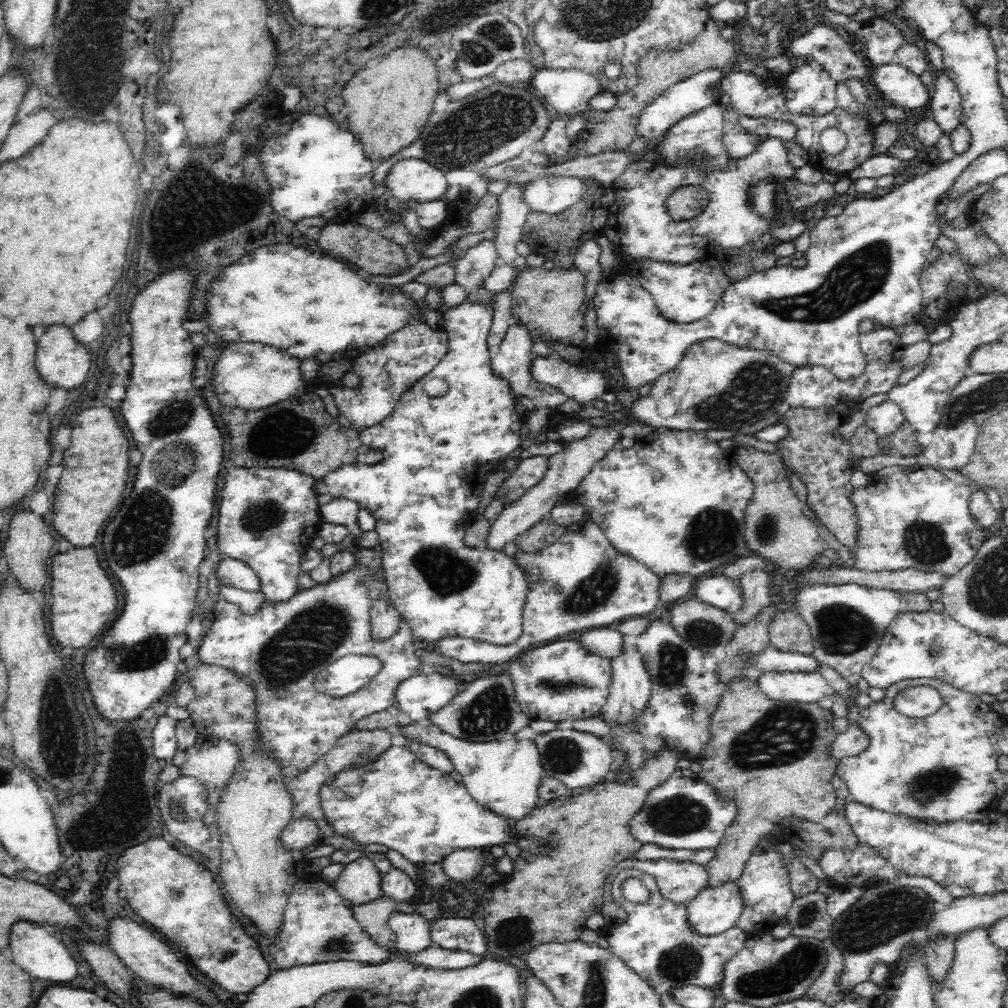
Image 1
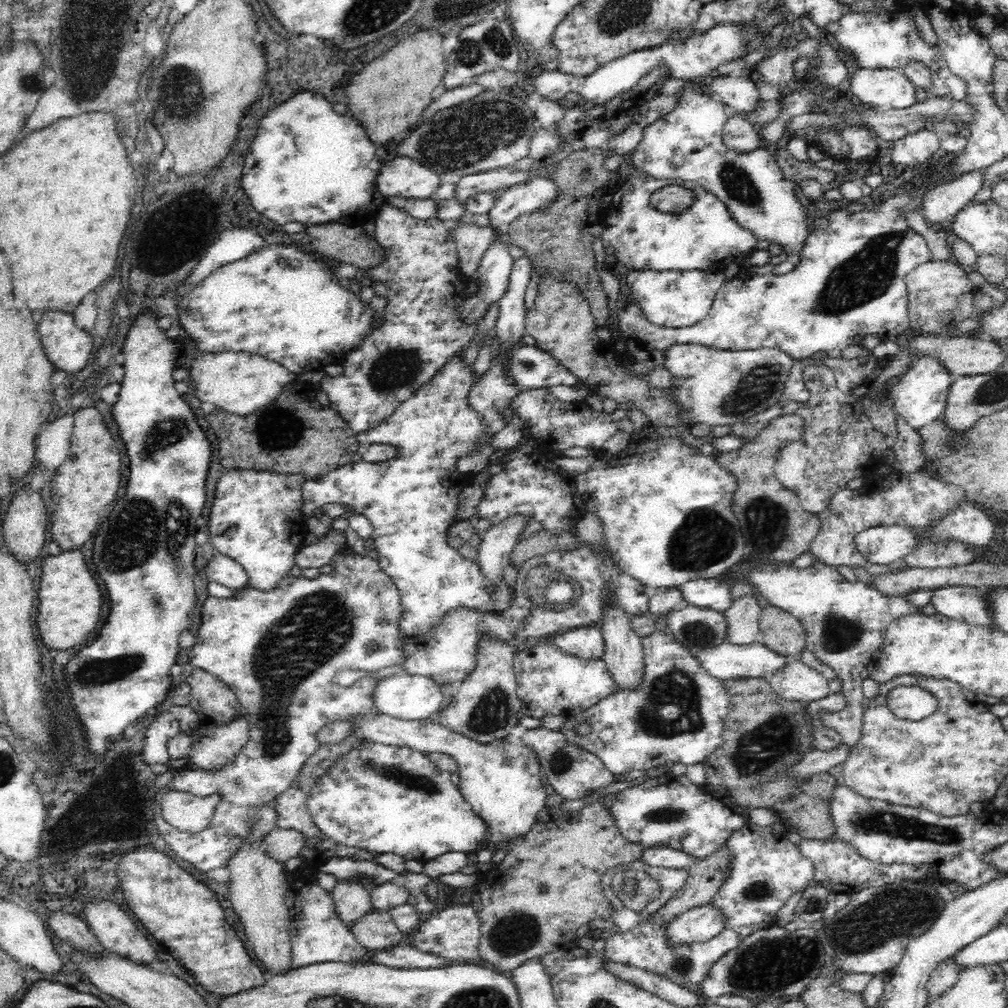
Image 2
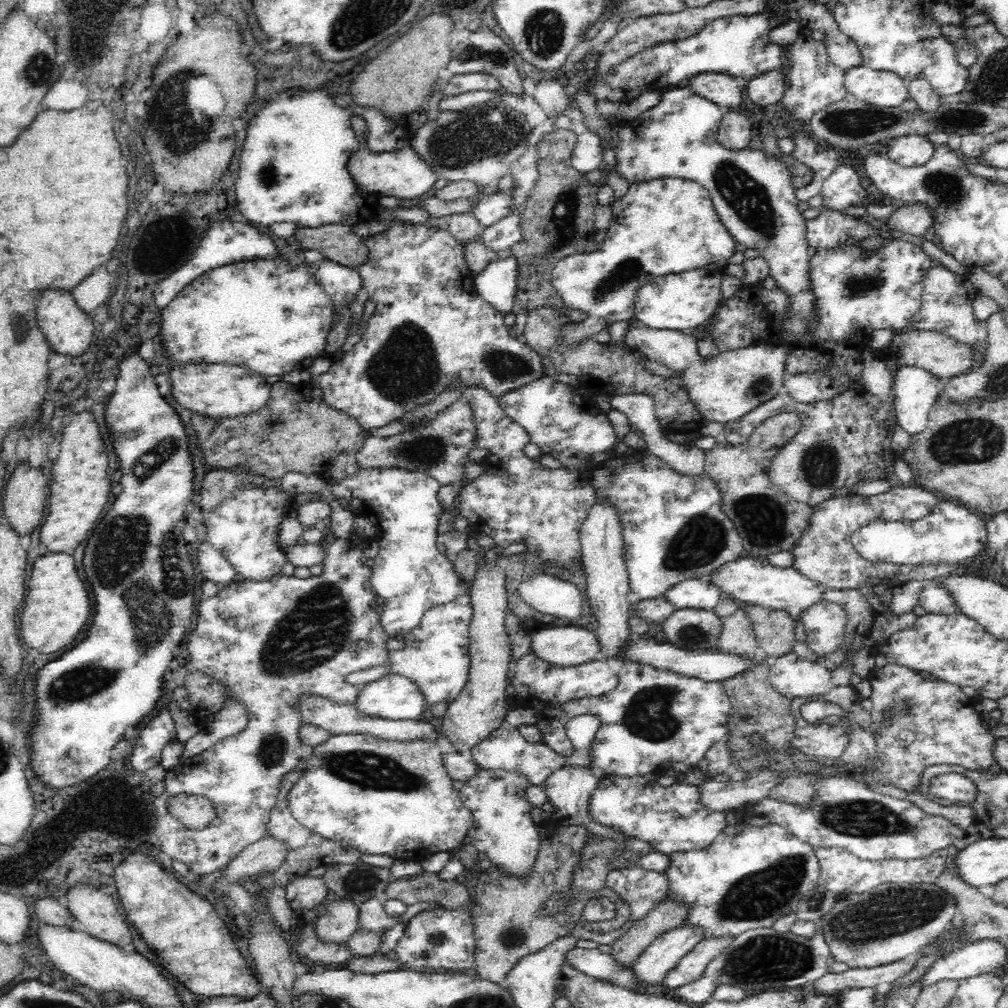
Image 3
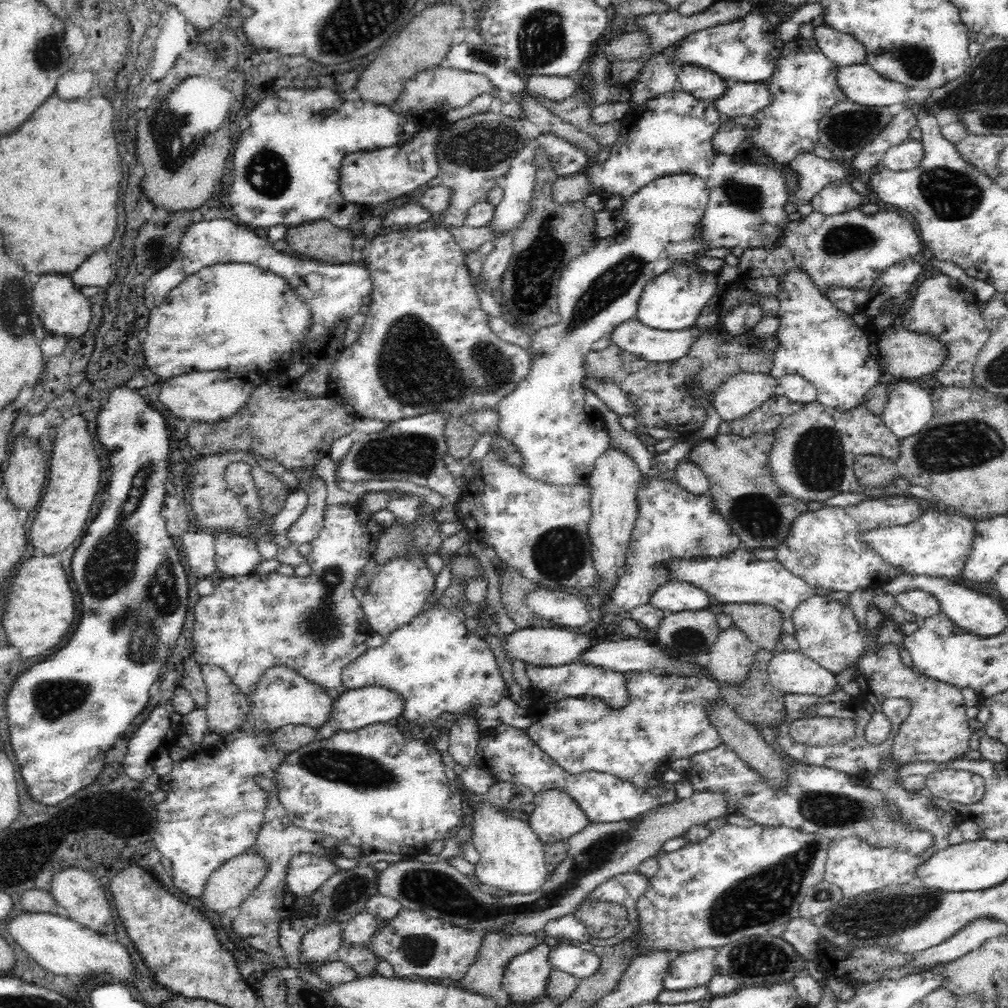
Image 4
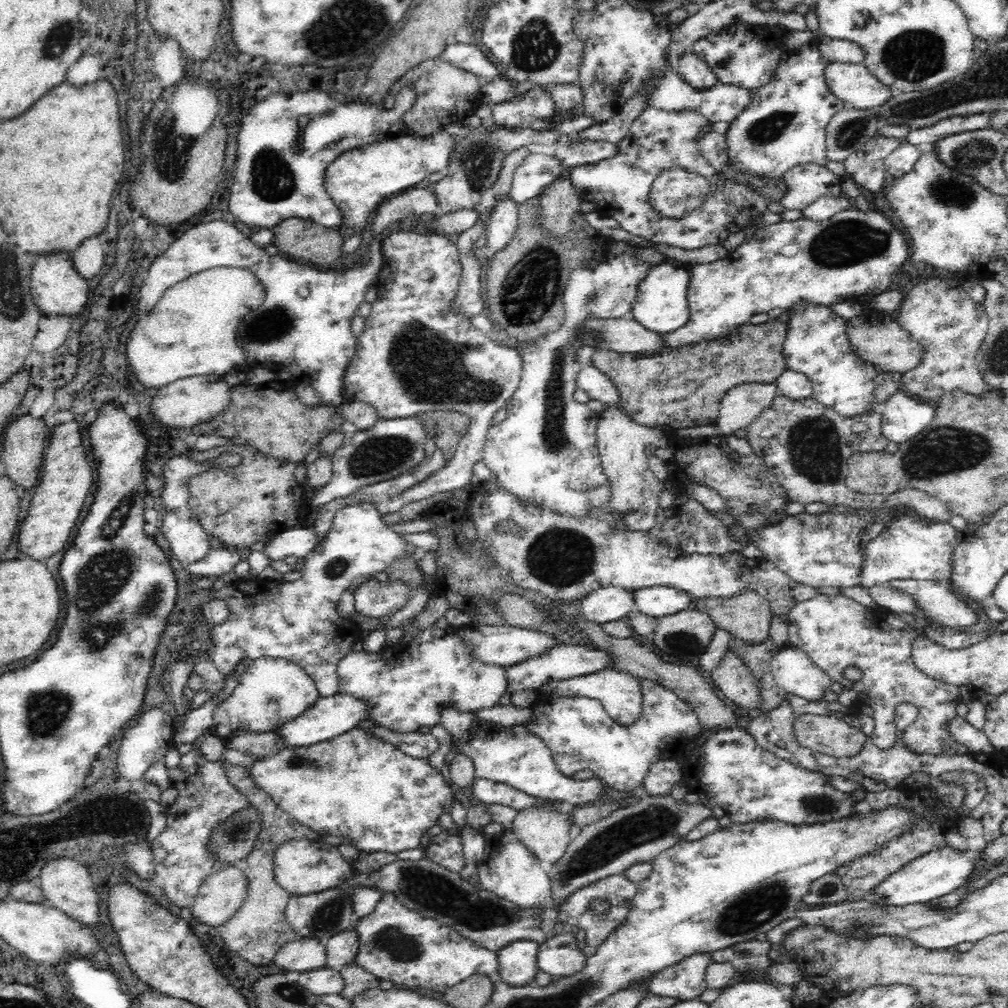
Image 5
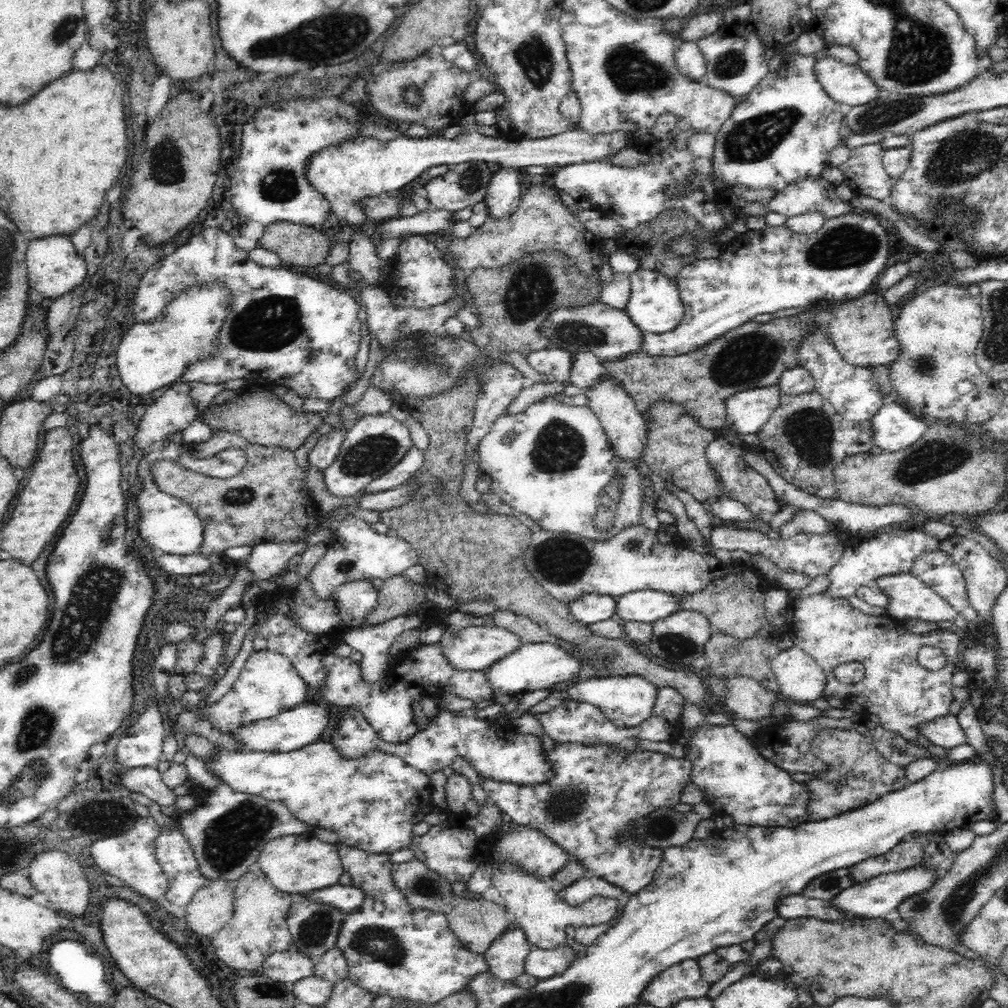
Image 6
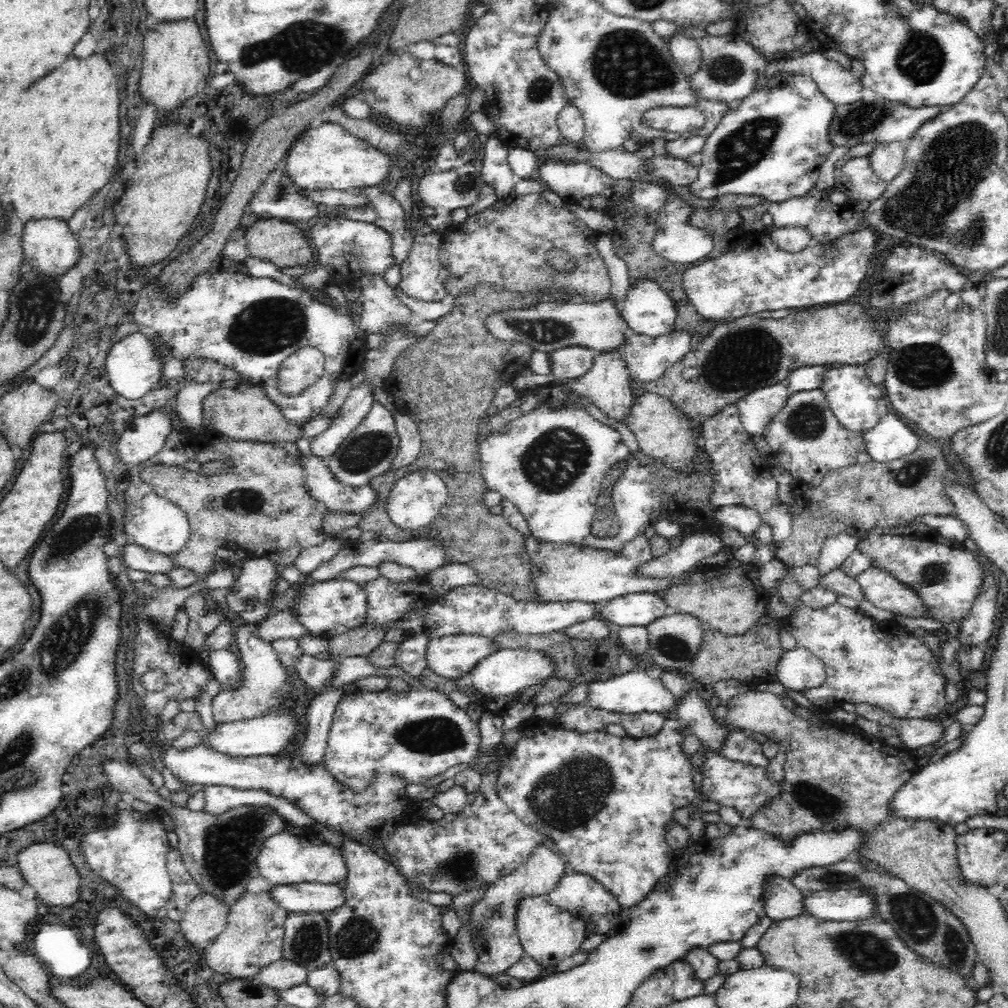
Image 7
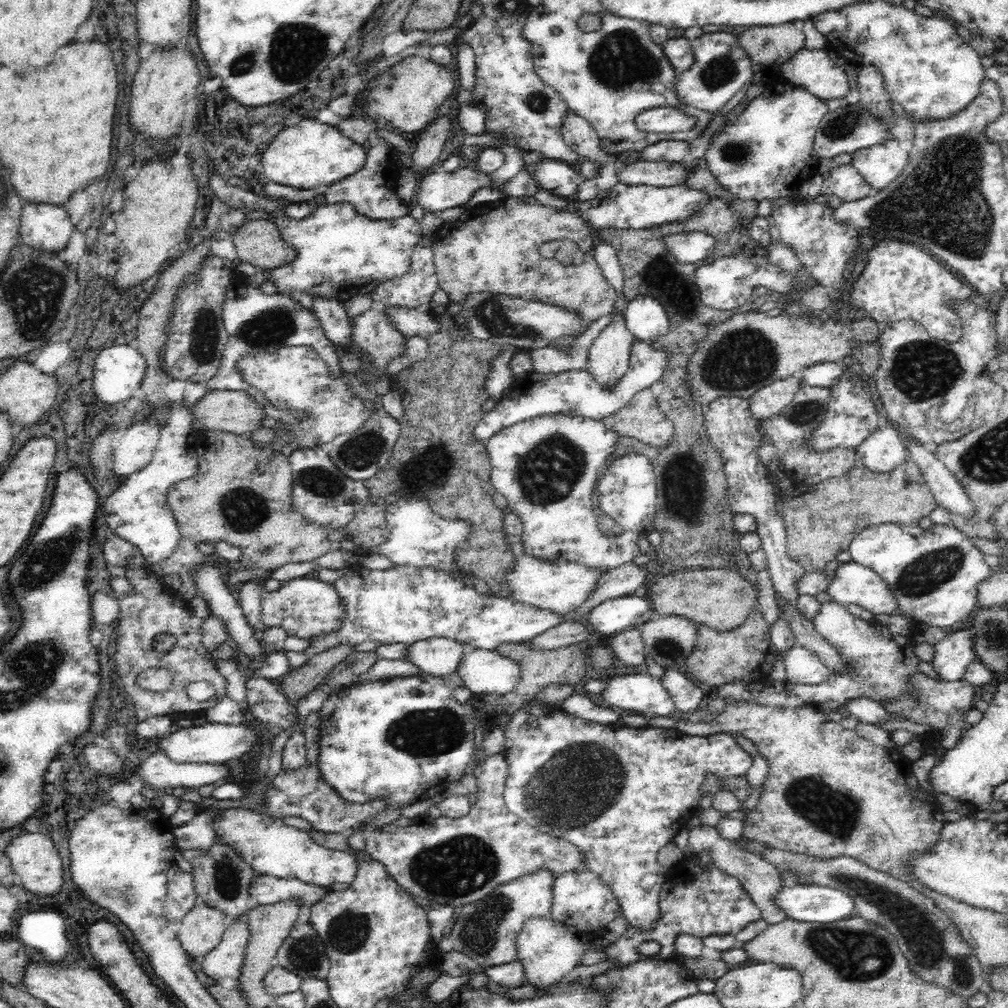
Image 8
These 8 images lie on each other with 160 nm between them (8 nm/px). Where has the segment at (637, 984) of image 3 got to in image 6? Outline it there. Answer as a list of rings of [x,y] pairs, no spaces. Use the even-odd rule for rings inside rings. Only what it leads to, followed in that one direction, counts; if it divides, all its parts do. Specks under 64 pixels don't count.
[[[566,941],[552,948],[540,948],[534,945],[527,956],[524,968],[526,973],[536,978],[549,979],[564,974],[574,960],[576,960],[576,952]]]

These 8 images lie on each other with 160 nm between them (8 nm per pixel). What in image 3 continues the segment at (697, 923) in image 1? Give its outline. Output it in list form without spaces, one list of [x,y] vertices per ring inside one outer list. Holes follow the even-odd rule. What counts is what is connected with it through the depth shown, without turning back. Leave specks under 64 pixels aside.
[[[682,923],[657,936],[648,948],[633,962],[636,975],[646,985],[661,991],[663,978],[683,956],[694,947],[699,946],[704,938],[704,927],[692,923]]]

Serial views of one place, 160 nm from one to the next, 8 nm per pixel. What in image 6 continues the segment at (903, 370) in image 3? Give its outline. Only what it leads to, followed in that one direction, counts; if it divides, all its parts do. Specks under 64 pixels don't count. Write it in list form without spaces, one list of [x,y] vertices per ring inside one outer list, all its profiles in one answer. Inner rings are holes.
[[[898,402],[884,404],[873,416],[872,436],[882,451],[894,452],[916,442],[935,418],[916,416]]]

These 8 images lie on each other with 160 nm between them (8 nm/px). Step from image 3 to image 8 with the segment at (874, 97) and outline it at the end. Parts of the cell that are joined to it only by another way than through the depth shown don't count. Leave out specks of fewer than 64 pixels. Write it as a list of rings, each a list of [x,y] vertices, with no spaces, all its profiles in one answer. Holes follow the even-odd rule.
[[[802,48],[779,66],[777,75],[788,83],[808,89],[822,100],[844,98],[850,90],[845,68],[826,48]]]

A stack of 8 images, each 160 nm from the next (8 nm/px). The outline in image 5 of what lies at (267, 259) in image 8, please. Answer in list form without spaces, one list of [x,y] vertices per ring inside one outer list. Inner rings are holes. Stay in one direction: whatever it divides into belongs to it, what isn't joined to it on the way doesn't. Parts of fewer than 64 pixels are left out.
[[[286,219],[273,228],[272,244],[284,256],[302,258],[331,268],[343,256],[346,235],[342,229],[323,227],[312,219]]]

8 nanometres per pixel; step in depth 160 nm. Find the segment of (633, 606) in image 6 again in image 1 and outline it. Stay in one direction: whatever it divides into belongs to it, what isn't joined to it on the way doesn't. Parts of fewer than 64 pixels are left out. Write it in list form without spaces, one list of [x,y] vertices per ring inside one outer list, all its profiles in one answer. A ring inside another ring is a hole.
[[[720,572],[714,574],[716,576],[702,578],[698,584],[695,584],[695,595],[705,603],[721,608],[734,616],[742,610],[744,604],[739,580],[728,578]]]

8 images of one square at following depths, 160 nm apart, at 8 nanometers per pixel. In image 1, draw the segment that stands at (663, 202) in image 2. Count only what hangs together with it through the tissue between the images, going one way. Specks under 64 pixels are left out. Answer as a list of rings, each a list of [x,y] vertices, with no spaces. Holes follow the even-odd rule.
[[[684,186],[666,198],[668,213],[677,221],[687,221],[702,216],[710,202],[710,193],[704,187]]]

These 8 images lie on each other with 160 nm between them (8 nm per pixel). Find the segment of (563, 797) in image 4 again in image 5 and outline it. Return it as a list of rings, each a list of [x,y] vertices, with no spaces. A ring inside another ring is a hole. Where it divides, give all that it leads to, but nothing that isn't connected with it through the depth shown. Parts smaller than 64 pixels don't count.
[[[546,801],[546,804],[520,810],[512,823],[514,831],[518,833],[522,843],[526,843],[536,857],[554,864],[559,858],[562,858],[568,843],[575,834],[572,818],[574,818],[574,813],[564,809],[564,804],[560,804],[558,801]]]

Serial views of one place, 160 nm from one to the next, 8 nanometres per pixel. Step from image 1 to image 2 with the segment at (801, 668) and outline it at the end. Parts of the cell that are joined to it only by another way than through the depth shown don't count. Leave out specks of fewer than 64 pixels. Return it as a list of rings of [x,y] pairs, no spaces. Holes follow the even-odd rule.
[[[724,641],[722,644],[714,647],[706,647],[696,650],[696,656],[703,660],[706,671],[719,679],[735,678],[767,678],[776,674],[788,664],[788,657],[772,651],[760,641],[747,645],[737,645],[732,642]]]

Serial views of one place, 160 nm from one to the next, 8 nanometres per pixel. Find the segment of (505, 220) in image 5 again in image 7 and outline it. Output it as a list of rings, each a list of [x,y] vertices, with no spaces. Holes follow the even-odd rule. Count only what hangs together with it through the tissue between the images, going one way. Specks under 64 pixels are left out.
[[[490,134],[483,153],[483,181],[493,190],[497,200],[504,200],[514,192],[514,173],[508,165],[507,147],[498,135]]]

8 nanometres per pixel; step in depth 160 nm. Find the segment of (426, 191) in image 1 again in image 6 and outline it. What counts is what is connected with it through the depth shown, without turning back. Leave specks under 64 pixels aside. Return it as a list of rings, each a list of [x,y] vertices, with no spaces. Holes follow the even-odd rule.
[[[476,112],[468,114],[460,124],[464,128],[464,132],[460,133],[454,139],[444,138],[443,135],[434,135],[428,138],[413,138],[405,135],[398,135],[392,140],[383,141],[380,139],[358,136],[354,140],[350,140],[348,144],[342,144],[339,147],[330,147],[314,155],[308,164],[308,180],[311,181],[316,191],[322,193],[331,204],[331,212],[333,220],[337,224],[350,226],[354,230],[354,234],[350,236],[350,256],[347,263],[351,269],[359,272],[362,279],[364,279],[368,287],[376,288],[379,284],[379,277],[381,276],[381,265],[384,263],[376,254],[376,246],[372,243],[371,226],[368,215],[364,211],[362,202],[368,198],[378,198],[380,194],[395,194],[400,188],[404,188],[406,184],[420,180],[421,174],[436,166],[455,165],[469,160],[481,160],[486,162],[496,162],[501,164],[506,169],[519,169],[526,166],[543,166],[563,167],[569,164],[580,164],[583,162],[592,161],[607,161],[607,156],[614,151],[620,150],[628,146],[628,132],[626,131],[610,131],[609,133],[592,133],[582,130],[578,127],[570,127],[566,132],[540,139],[504,139],[498,137],[488,137],[478,133],[475,124]]]

